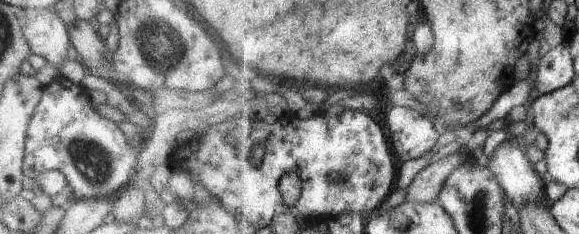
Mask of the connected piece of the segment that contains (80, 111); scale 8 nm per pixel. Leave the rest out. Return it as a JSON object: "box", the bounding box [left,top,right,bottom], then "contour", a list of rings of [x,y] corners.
{"box":[21,76,139,200],"contour":[[[58,76],[41,87],[40,98],[28,117],[21,170],[30,179],[43,171],[60,171],[72,189],[74,200],[109,197],[133,183],[128,173],[134,170],[138,152],[139,148],[126,144],[114,121],[96,113],[81,84]]]}

